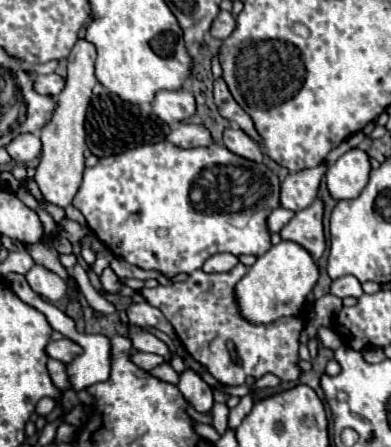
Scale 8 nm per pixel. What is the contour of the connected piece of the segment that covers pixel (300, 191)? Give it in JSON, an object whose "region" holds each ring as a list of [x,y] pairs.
{"region":[[[318,165],[312,169],[290,173],[280,187],[280,207],[290,209],[290,211],[306,209],[316,199],[318,185],[320,185],[324,171],[326,167]]]}

